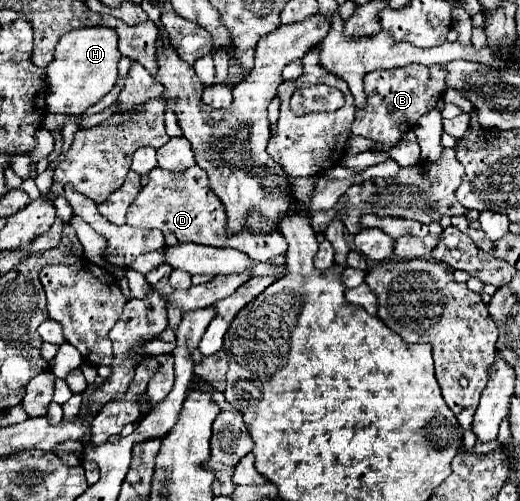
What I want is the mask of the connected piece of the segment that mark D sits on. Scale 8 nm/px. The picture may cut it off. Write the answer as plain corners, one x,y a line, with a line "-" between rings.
192,166
180,174
154,168
148,174
148,184
140,190
140,196
134,200
134,204
128,208
128,224
138,228
158,228
166,244
206,244
216,248
234,248
244,252
248,258
256,262
268,262
270,258
284,254
288,250
288,242
278,230
272,232
250,232
242,228
238,234
230,234
226,230
226,210
224,204
218,200
218,196
212,192
208,184
208,174
200,166

